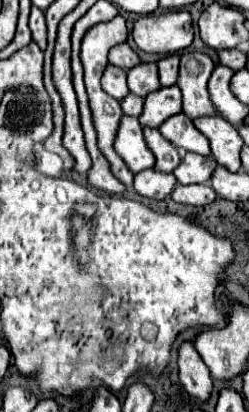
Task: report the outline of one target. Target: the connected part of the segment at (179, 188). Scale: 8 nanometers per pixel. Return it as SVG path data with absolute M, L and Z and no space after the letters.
M176 185L172 191L172 199L176 203L186 205L208 205L216 199L216 191L210 185Z

